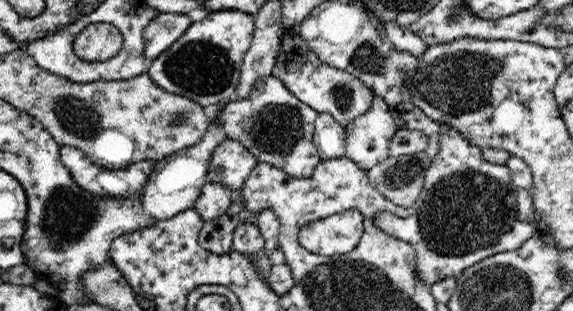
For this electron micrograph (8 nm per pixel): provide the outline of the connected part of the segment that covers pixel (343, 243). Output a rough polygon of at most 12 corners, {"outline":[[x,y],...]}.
{"outline":[[346,209],[303,227],[310,253],[346,257],[363,215]]}

